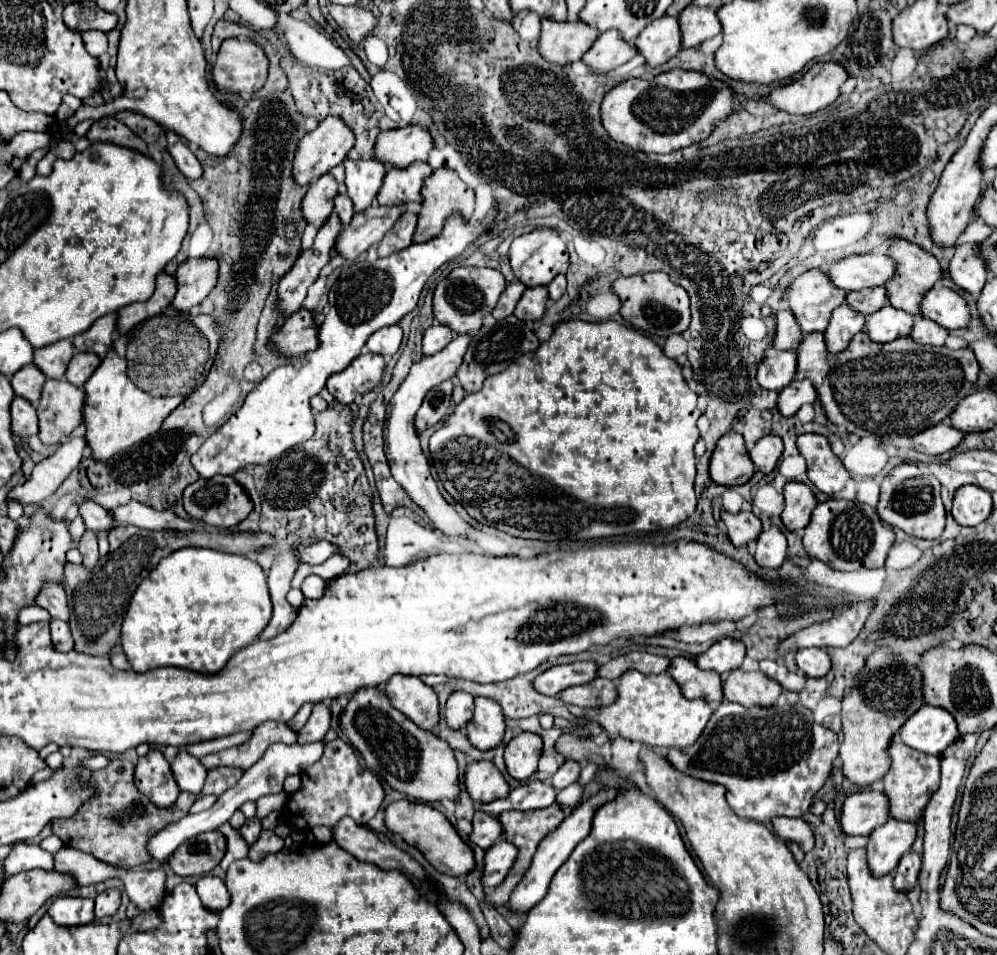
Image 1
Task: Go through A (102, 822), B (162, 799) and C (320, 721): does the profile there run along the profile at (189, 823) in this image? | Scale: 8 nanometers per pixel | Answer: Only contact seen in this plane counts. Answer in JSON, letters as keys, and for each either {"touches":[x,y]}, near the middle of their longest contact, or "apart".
{"A":{"touches":[158,831]},"B":"apart","C":{"touches":[309,742]}}

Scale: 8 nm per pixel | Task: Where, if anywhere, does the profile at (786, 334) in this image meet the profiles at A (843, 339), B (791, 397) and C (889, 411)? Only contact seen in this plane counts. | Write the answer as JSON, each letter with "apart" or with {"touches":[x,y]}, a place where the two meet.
{"A":"apart","B":"apart","C":{"touches":[801,342]}}

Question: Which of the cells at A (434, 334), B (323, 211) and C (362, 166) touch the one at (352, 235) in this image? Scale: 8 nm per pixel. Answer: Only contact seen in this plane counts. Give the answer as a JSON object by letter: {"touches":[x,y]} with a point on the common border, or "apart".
{"A":"apart","B":"apart","C":{"touches":[364,211]}}

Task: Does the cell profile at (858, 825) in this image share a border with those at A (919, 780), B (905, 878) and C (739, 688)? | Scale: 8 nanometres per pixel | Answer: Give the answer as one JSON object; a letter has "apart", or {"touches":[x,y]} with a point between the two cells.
{"A":{"touches":[887,801]},"B":"apart","C":"apart"}

